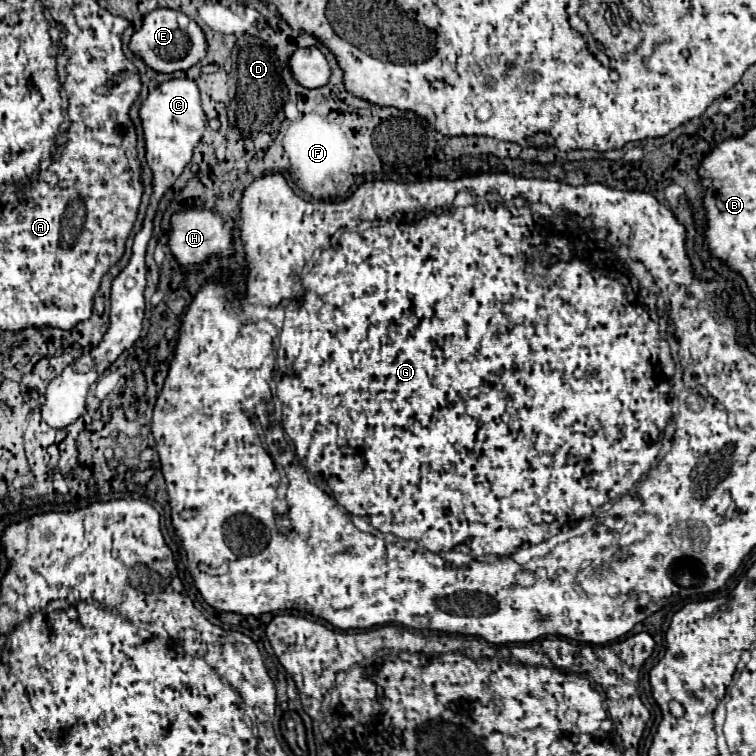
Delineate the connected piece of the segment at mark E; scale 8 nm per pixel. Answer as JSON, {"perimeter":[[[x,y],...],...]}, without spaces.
{"perimeter":[[[158,8],[144,16],[142,28],[134,32],[130,40],[130,50],[136,58],[144,60],[148,68],[160,74],[172,74],[178,70],[188,70],[194,66],[204,54],[206,54],[206,40],[200,26],[188,18],[184,12],[170,10],[170,8]]]}

